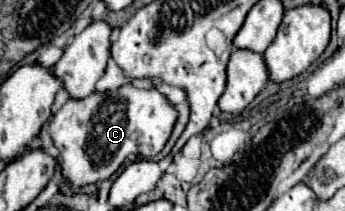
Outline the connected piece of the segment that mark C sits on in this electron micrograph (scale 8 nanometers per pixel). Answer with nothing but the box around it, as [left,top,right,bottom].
[48,84,176,188]

